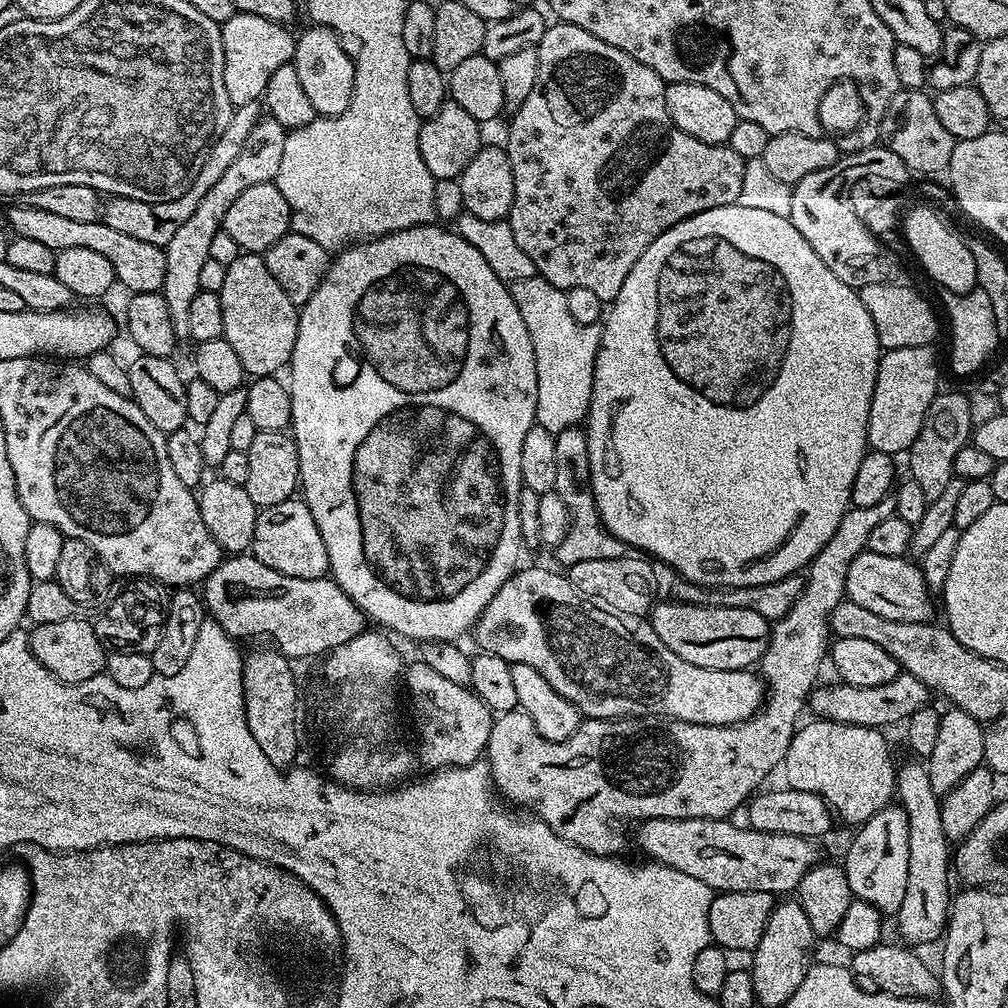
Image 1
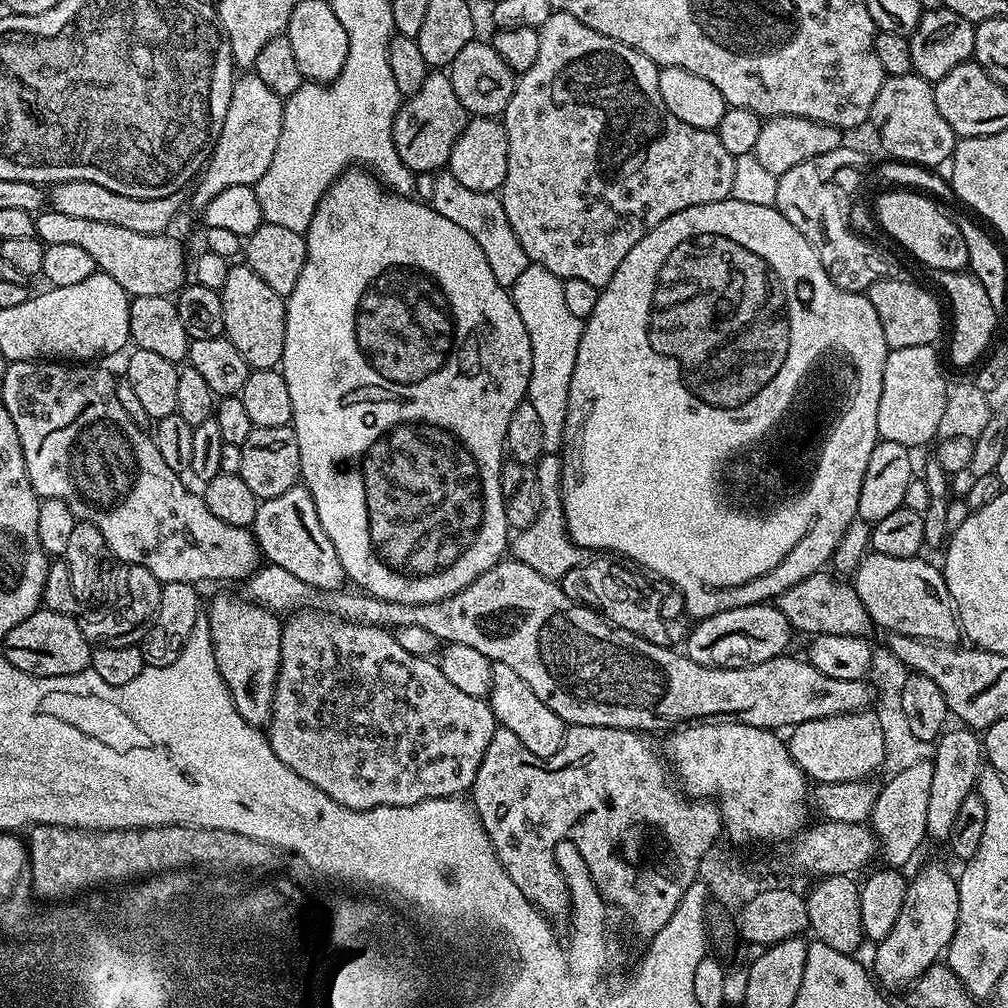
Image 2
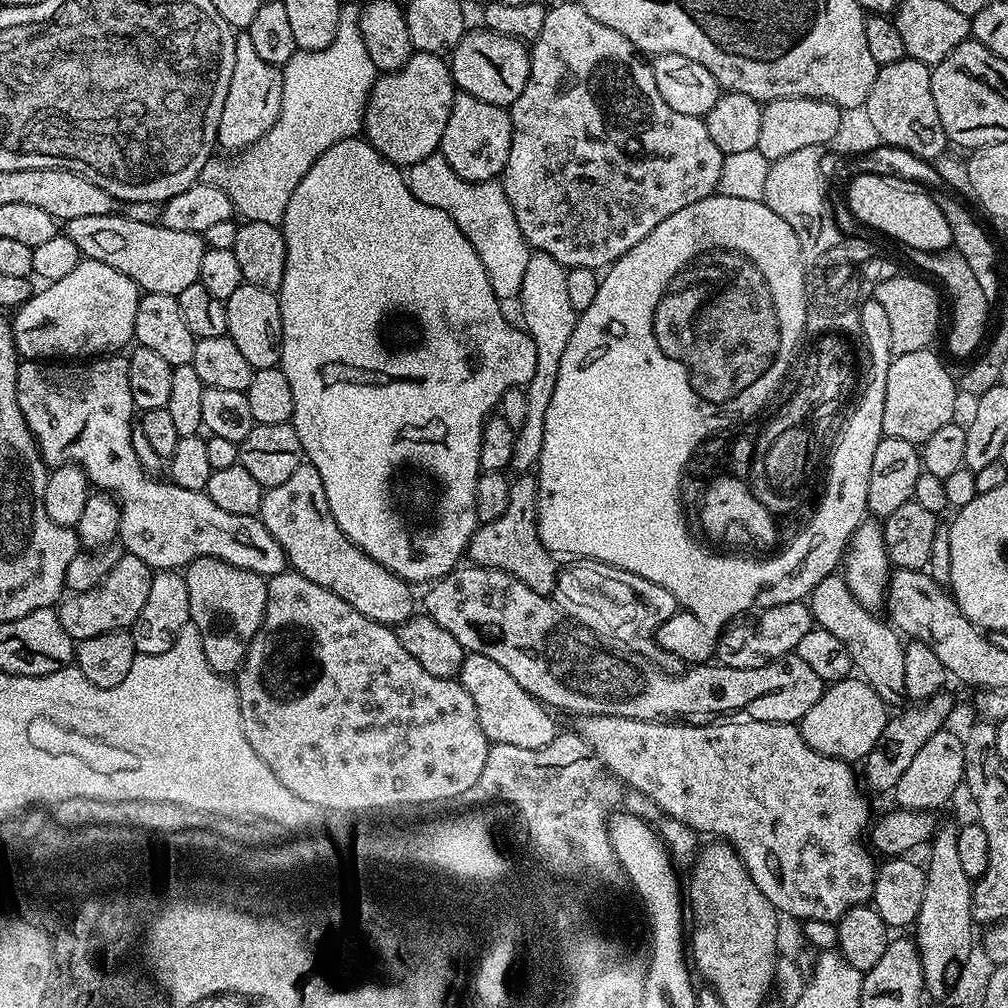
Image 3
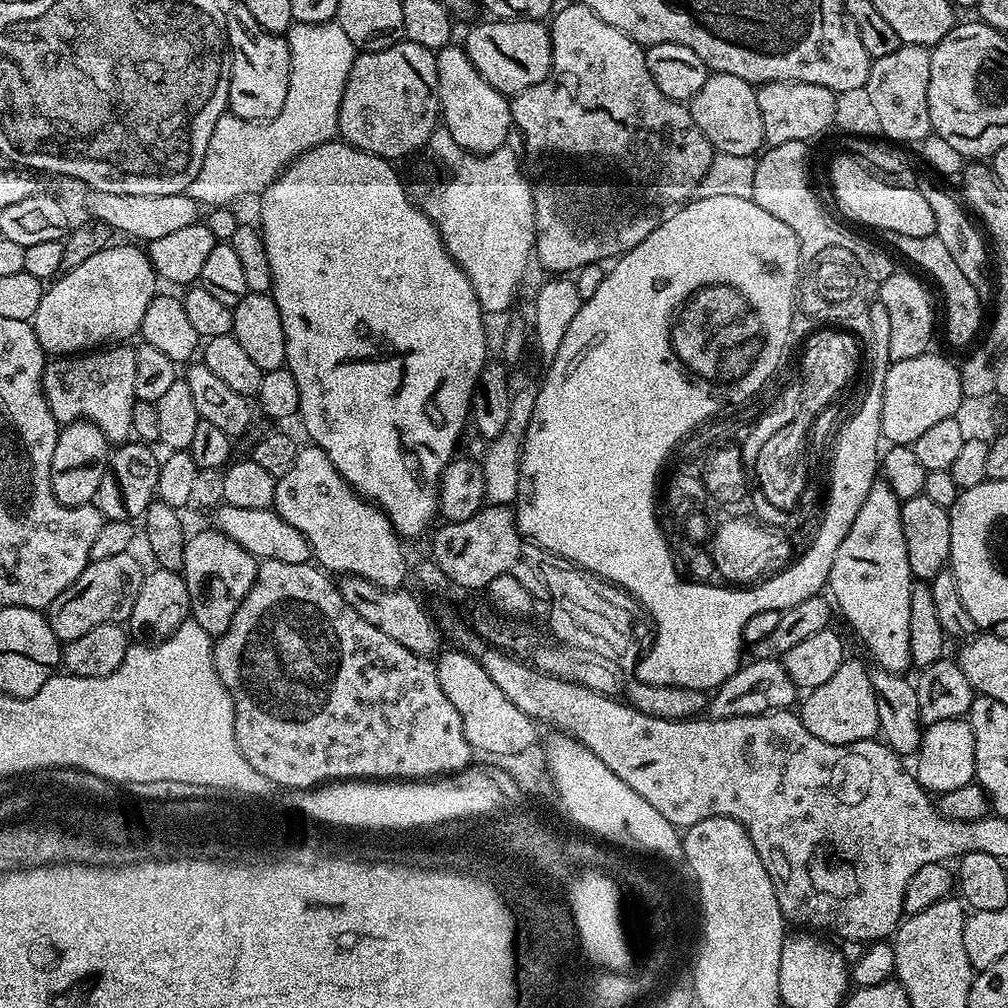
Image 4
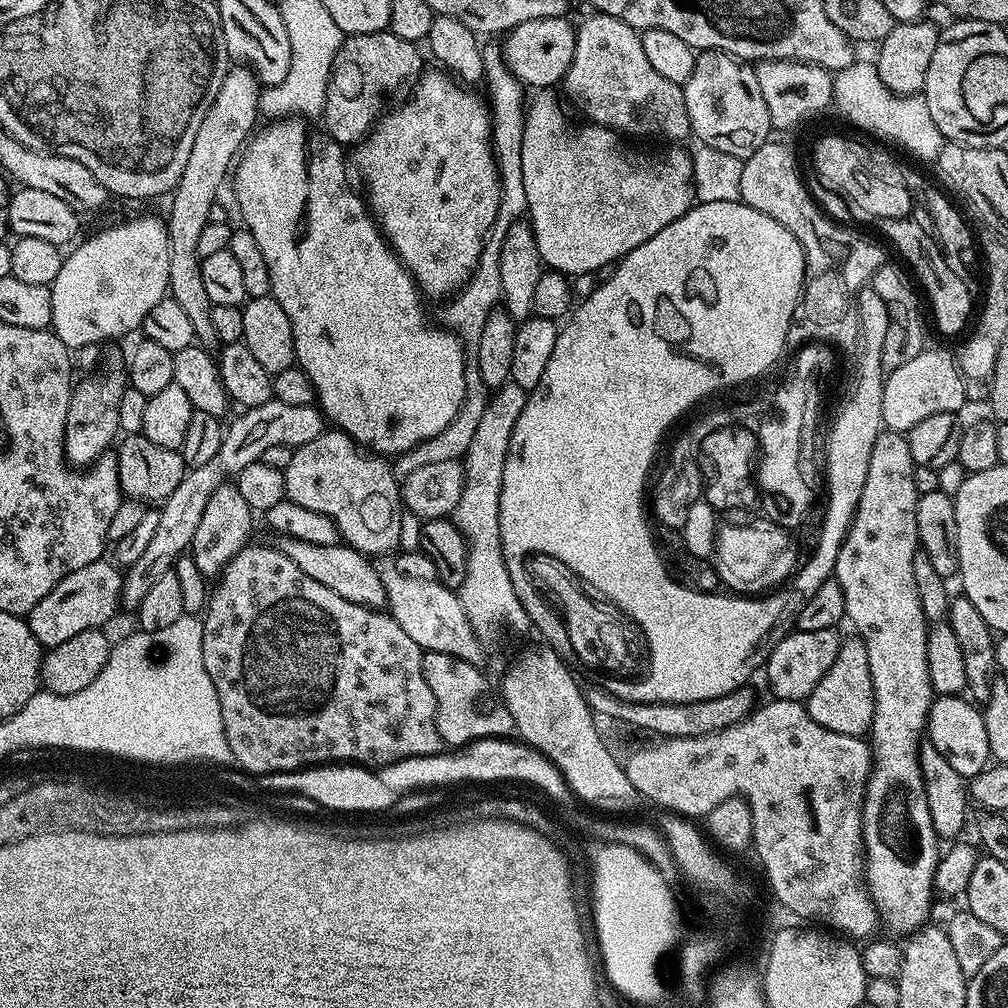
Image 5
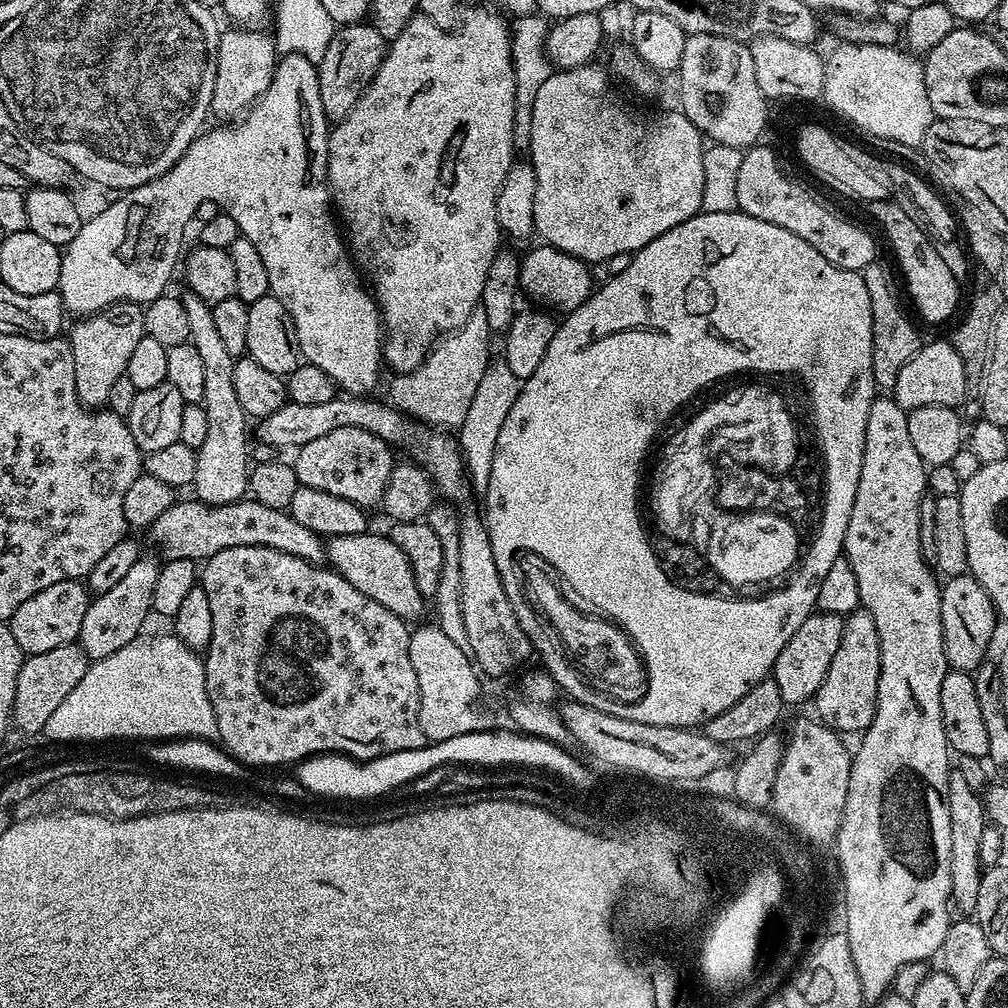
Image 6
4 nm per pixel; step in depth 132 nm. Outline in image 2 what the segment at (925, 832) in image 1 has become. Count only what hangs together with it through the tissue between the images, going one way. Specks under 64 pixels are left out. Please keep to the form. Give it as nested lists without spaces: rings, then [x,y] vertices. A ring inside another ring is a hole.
[[[940,864],[926,865],[916,877],[907,881],[905,901],[898,912],[898,918],[884,940],[875,945],[876,957],[870,963],[881,989],[907,989],[945,955],[958,924],[956,881],[957,877],[953,873],[951,876]]]

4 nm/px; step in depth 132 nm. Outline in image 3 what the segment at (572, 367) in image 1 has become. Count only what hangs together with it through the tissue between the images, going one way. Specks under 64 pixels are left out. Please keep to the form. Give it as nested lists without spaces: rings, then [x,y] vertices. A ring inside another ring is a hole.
[[[532,252],[530,262],[526,262],[526,274],[522,278],[522,290],[518,297],[520,316],[524,319],[523,327],[534,342],[534,350],[538,350],[538,366],[534,370],[534,378],[526,385],[526,422],[515,429],[511,467],[520,474],[527,473],[528,468],[539,461],[542,454],[542,434],[546,430],[546,406],[554,394],[554,382],[558,382],[558,362],[566,351],[566,342],[570,342],[570,334],[574,334],[578,313],[570,306],[570,297],[566,291],[566,269],[550,254]]]

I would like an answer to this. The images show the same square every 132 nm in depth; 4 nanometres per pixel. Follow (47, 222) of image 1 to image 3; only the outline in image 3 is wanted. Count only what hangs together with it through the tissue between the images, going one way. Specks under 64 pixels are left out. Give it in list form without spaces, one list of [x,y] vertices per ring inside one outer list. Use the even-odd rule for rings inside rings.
[[[93,214],[87,218],[70,218],[63,225],[62,232],[70,238],[70,242],[74,242],[74,246],[78,246],[81,257],[114,266],[114,270],[133,280],[141,293],[177,297],[186,290],[186,286],[198,283],[206,247],[201,233],[170,230],[159,222],[147,224],[144,220],[131,220],[120,215]]]

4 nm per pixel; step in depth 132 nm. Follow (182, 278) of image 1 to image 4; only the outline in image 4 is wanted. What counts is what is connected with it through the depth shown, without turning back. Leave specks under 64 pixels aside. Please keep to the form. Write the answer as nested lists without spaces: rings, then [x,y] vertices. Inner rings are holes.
[[[242,2],[226,12],[228,27],[228,50],[232,53],[230,62],[230,90],[228,108],[231,115],[243,120],[265,121],[274,118],[286,102],[286,90],[290,86],[290,50],[287,39],[275,32],[262,30],[258,18],[246,10]]]

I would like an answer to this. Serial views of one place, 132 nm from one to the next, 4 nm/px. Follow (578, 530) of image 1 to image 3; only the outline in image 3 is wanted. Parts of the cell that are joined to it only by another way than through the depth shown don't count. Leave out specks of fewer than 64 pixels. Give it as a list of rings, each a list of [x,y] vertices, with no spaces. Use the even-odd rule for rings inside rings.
[[[520,474],[510,483],[510,502],[506,510],[494,522],[486,522],[477,527],[468,543],[467,559],[475,567],[485,570],[502,570],[505,577],[521,580],[530,590],[551,597],[556,589],[557,557],[544,547],[536,525],[536,477]]]

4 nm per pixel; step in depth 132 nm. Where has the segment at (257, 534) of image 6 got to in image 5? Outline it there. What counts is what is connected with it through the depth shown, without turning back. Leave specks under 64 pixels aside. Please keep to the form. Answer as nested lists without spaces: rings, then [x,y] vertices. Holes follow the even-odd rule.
[[[281,536],[275,541],[274,547],[282,554],[286,554],[286,558],[290,558],[294,566],[302,570],[302,574],[314,578],[314,582],[322,582],[322,586],[334,590],[334,594],[346,598],[346,602],[354,602],[358,606],[377,610],[387,605],[386,586],[382,586],[377,565],[348,544],[337,542],[330,546],[317,546],[314,542],[302,542],[298,538]]]

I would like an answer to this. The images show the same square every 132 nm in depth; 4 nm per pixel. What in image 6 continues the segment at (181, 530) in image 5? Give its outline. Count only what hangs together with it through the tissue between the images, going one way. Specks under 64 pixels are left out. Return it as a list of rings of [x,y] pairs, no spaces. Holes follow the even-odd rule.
[[[338,394],[330,398],[330,402],[318,402],[311,406],[291,402],[283,404],[278,410],[274,410],[274,414],[259,421],[260,429],[257,432],[255,429],[255,439],[261,444],[273,444],[278,450],[284,448],[295,450],[306,446],[306,442],[314,442],[314,438],[322,438],[322,434],[330,434],[330,430],[338,430],[342,426],[358,426],[362,430],[370,430],[370,434],[382,438],[390,446],[404,444],[412,436],[411,459],[426,469],[428,477],[436,485],[437,493],[443,499],[444,496],[448,499],[445,501],[460,506],[460,503],[467,498],[468,492],[470,493],[470,480],[466,475],[464,458],[457,437],[451,431],[433,430],[428,426],[416,426],[420,428],[411,432],[407,424],[409,421],[402,418],[402,413],[397,408],[383,399],[380,399],[381,401],[368,399],[372,398],[367,395]],[[148,554],[141,555],[120,582],[115,583],[105,593],[97,595],[89,603],[86,618],[82,618],[82,630],[78,641],[89,661],[100,660],[122,650],[122,646],[126,646],[145,631],[144,623],[152,612],[154,582],[158,582],[160,566],[159,559],[155,560]]]

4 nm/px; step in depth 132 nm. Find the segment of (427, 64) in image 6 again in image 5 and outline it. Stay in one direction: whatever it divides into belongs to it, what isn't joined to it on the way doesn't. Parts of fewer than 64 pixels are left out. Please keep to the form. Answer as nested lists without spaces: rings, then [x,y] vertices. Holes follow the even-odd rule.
[[[425,71],[415,81],[412,97],[401,108],[385,111],[371,132],[355,145],[354,152],[356,168],[368,191],[366,207],[380,227],[380,233],[425,297],[448,298],[463,288],[478,266],[484,241],[498,214],[500,171],[496,169],[496,155],[492,153],[489,105],[447,71],[435,71]]]

